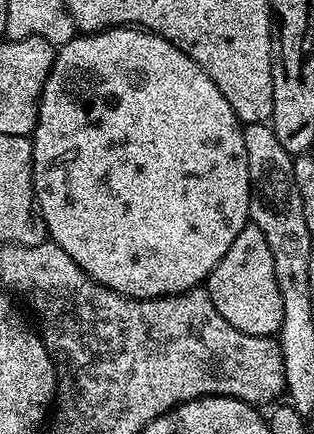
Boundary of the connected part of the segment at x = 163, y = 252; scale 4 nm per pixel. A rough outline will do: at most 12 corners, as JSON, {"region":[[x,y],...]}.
{"region":[[139,27],[56,48],[48,238],[129,299],[250,222],[243,125]]}

